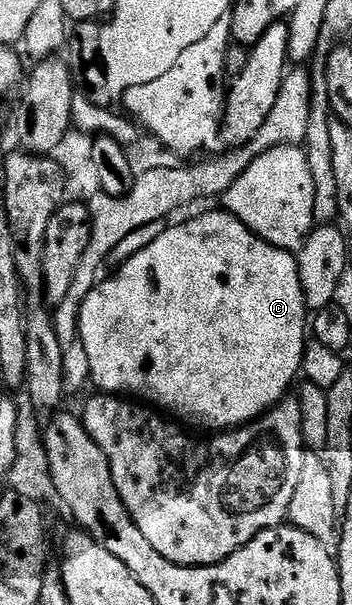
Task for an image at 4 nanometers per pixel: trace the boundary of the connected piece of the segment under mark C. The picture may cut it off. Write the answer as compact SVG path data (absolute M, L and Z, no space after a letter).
M218 207L211 213L202 213L199 217L192 218L191 221L182 221L179 225L171 224L155 242L132 255L112 273L114 274L107 281L99 280L94 290L84 299L78 323L78 335L80 344L87 353L90 377L93 384L102 388L99 390L103 394L129 395L169 415L183 426L195 425L198 429L214 429L210 431L229 431L237 429L239 425L257 421L289 394L286 392L289 391L294 376L299 376L308 344L306 293L300 283L298 258L291 250L281 249L268 243L263 237L256 236L244 222L227 213L225 208Z

